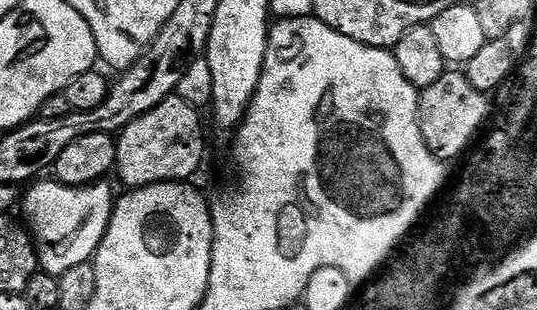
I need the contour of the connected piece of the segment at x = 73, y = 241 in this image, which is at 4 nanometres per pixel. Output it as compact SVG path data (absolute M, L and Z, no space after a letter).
M55 180L37 181L25 191L20 206L24 224L36 245L37 265L45 273L60 277L78 264L89 261L105 236L115 195L109 183L64 186Z

